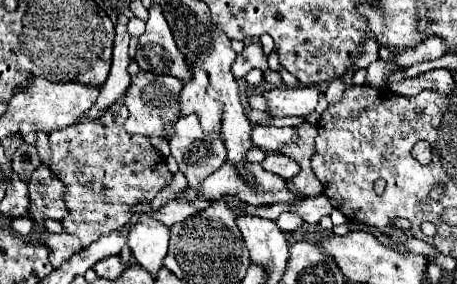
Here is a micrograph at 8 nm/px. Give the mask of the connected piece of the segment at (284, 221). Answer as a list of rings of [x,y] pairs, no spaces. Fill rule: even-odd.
[[[291,211],[281,213],[281,215],[277,217],[277,223],[279,223],[279,227],[281,227],[283,231],[297,231],[297,229],[301,229],[301,227],[305,225],[303,217],[297,215],[297,213],[291,213]]]

